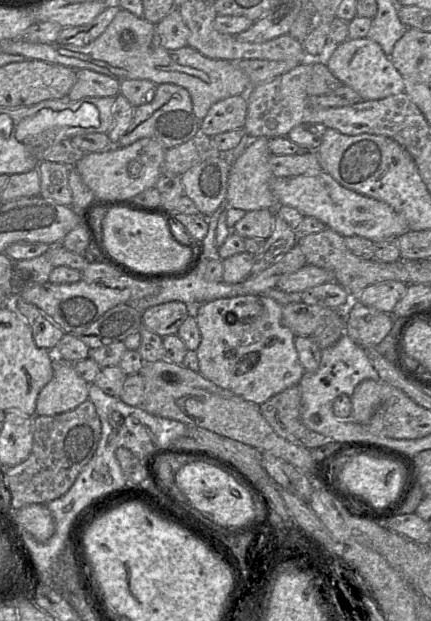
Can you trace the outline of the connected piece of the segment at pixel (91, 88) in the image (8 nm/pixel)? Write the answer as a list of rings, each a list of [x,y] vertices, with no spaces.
[[[89,69],[76,71],[76,81],[67,99],[79,100],[84,97],[116,97],[120,93],[120,81],[108,75]]]

